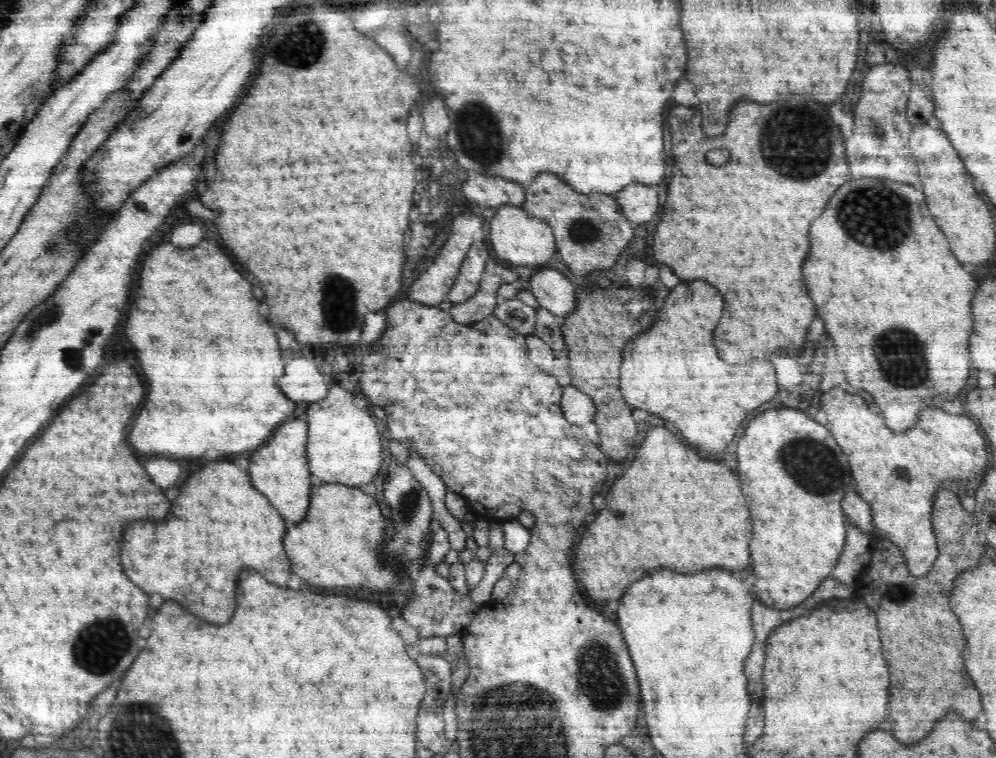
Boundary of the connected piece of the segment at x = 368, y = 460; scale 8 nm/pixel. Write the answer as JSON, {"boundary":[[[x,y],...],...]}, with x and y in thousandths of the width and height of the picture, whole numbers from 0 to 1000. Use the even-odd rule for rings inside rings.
{"boundary":[[[331,509],[329,520],[321,530],[313,530],[308,538],[309,583],[307,606],[311,616],[312,633],[321,639],[344,639],[361,644],[373,639],[384,617],[384,590],[387,580],[380,569],[378,553],[369,541],[355,533],[356,517]]]}

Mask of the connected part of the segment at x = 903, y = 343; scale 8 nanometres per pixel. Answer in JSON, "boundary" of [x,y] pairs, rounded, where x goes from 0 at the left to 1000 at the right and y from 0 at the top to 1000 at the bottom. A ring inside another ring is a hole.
{"boundary":[[[861,237],[861,240],[849,243],[831,266],[825,285],[815,293],[815,298],[813,298],[813,319],[815,319],[815,332],[813,332],[813,338],[809,343],[809,351],[807,351],[807,372],[811,377],[813,393],[817,396],[821,417],[829,425],[829,435],[831,435],[833,446],[839,454],[839,470],[841,470],[841,480],[843,480],[845,491],[849,493],[848,501],[851,501],[853,509],[857,509],[856,512],[869,515],[876,521],[879,528],[878,536],[884,538],[882,544],[886,546],[888,559],[892,565],[896,565],[898,570],[910,570],[920,559],[920,554],[922,554],[922,549],[924,549],[924,544],[928,538],[936,538],[936,536],[946,538],[948,530],[958,528],[958,522],[964,520],[964,515],[970,509],[970,504],[974,499],[972,443],[974,443],[974,435],[976,435],[976,422],[974,422],[976,420],[976,393],[978,393],[978,388],[982,383],[982,372],[966,354],[966,348],[954,332],[954,325],[952,325],[948,309],[944,306],[944,301],[940,298],[940,293],[934,285],[934,277],[930,274],[928,256],[924,251],[920,251],[918,245],[904,243],[904,240]]]}

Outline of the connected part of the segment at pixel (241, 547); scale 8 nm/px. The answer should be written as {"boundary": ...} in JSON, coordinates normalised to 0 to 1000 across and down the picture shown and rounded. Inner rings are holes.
{"boundary":[[[211,609],[201,623],[193,625],[183,641],[171,678],[163,689],[137,689],[124,704],[122,744],[127,760],[147,781],[159,781],[167,792],[175,792],[191,810],[209,823],[229,823],[237,807],[235,776],[239,776],[239,757],[245,749],[259,752],[269,768],[289,773],[291,741],[285,726],[288,689],[284,681],[251,639],[251,628],[233,609]]]}

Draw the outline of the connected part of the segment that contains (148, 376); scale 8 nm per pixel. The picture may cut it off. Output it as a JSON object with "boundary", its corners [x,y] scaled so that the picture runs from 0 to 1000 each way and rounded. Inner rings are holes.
{"boundary":[[[207,317],[193,330],[161,322],[147,338],[141,383],[133,393],[127,422],[127,446],[143,464],[137,470],[145,483],[143,493],[149,509],[147,530],[135,551],[131,570],[131,583],[141,599],[201,604],[211,594],[221,594],[221,599],[248,602],[268,584],[277,565],[295,544],[295,529],[289,528],[277,509],[277,499],[285,488],[277,441],[261,417],[261,401],[251,380],[251,372],[233,351],[231,340]]]}

